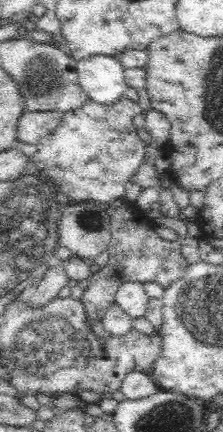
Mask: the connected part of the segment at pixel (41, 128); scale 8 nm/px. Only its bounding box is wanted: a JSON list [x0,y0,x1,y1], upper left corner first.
[17,110,63,145]

